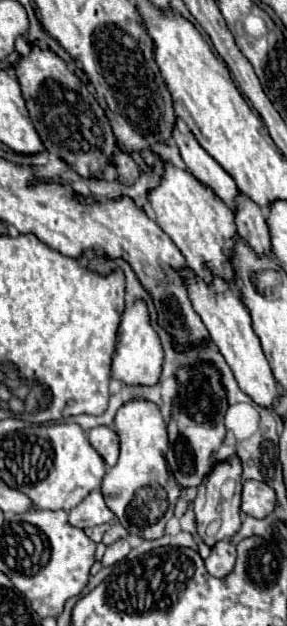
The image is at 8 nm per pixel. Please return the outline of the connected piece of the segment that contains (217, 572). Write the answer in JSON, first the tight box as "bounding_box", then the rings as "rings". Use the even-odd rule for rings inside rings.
{"bounding_box":[205,540,235,578],"rings":[[[221,540],[211,548],[209,558],[205,558],[205,568],[215,578],[225,578],[233,572],[235,566],[235,546],[229,540]]]}

